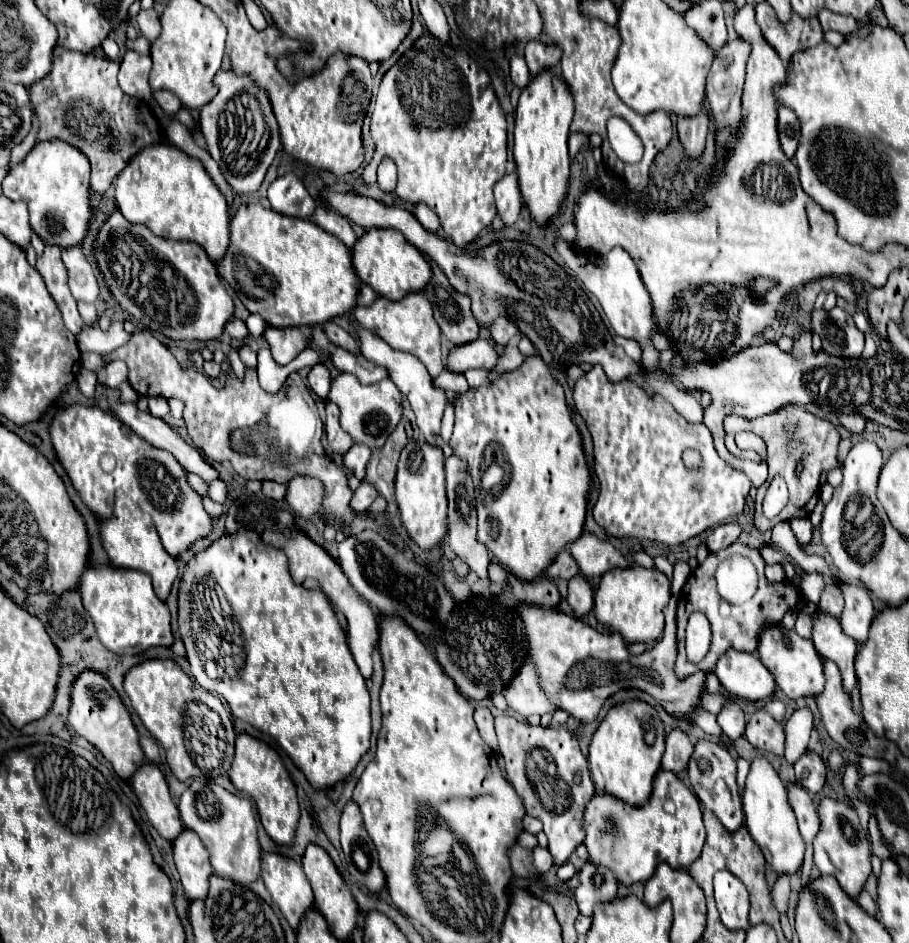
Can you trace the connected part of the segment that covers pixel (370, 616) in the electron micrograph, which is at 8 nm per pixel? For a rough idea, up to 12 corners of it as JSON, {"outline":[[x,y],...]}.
{"outline":[[265,531],[295,583],[313,577],[347,617],[347,639],[365,679],[379,643],[379,615],[331,555],[305,533]]}

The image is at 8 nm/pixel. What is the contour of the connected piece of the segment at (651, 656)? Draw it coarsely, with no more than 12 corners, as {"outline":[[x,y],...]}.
{"outline":[[675,595],[641,655],[619,633],[525,605],[529,661],[559,709],[591,723],[619,689],[693,721],[707,673],[673,675]]}

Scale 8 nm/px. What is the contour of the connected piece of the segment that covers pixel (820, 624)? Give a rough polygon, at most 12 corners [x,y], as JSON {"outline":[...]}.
{"outline":[[821,611],[813,619],[813,645],[855,685],[857,643],[839,621]]}

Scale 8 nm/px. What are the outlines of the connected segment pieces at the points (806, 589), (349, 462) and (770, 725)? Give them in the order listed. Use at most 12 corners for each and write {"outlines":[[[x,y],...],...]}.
{"outlines":[[[803,571],[801,591],[811,603],[819,601],[823,577]],[[363,443],[343,455],[347,467],[359,481],[365,477],[365,465],[371,449]],[[763,707],[747,721],[751,745],[783,757],[783,725]]]}

